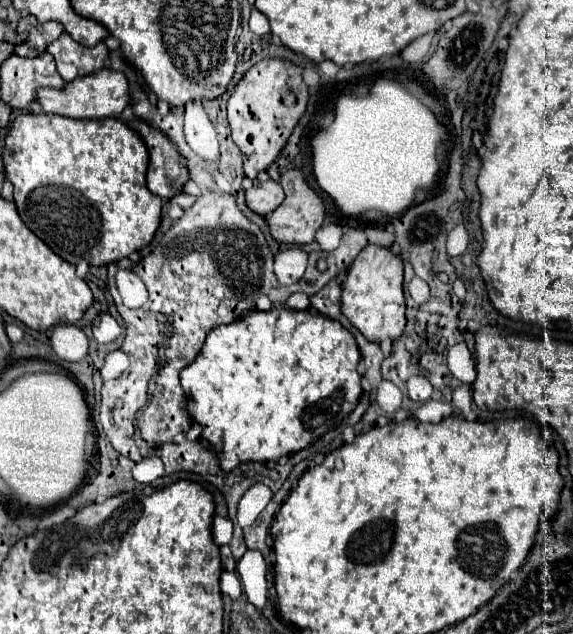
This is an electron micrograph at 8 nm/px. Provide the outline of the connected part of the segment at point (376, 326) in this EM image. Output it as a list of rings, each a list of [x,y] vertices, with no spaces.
[[[368,244],[352,262],[346,278],[346,290],[342,292],[342,312],[348,320],[374,342],[386,338],[394,340],[402,336],[406,326],[406,300],[404,300],[404,264],[400,254],[392,252],[388,246]]]

